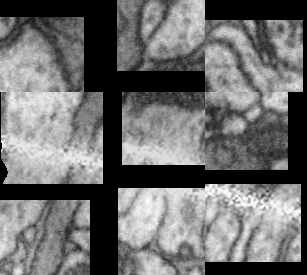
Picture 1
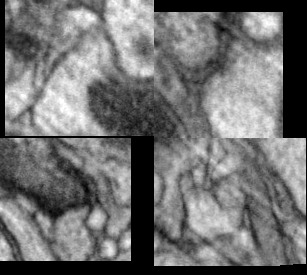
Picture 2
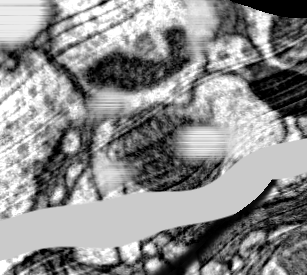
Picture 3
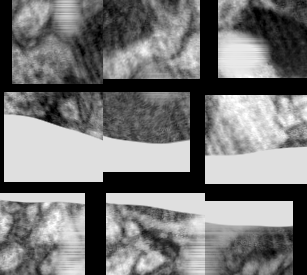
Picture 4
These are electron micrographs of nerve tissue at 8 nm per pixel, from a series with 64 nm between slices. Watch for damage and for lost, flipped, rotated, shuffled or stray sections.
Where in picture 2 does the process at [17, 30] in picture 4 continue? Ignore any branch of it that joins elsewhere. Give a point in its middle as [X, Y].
[260, 19]

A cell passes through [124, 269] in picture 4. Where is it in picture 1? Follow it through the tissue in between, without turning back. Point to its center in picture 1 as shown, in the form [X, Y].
[137, 229]

